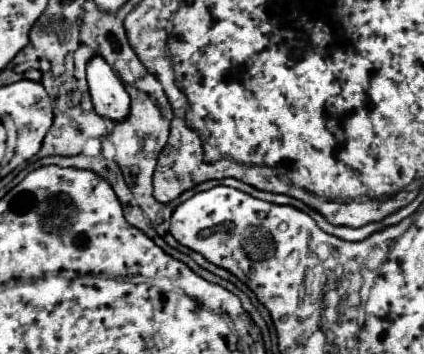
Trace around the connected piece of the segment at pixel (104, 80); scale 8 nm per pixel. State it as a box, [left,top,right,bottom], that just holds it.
[87,56,129,122]

